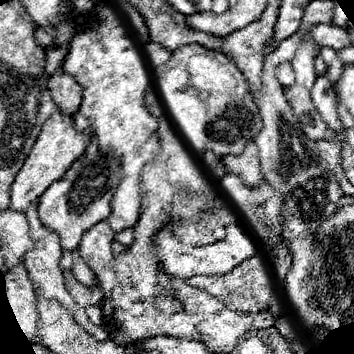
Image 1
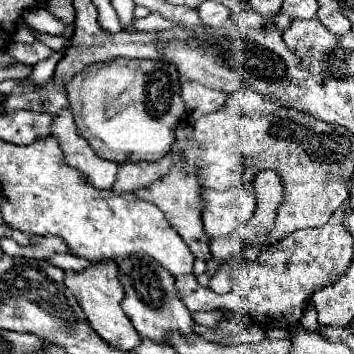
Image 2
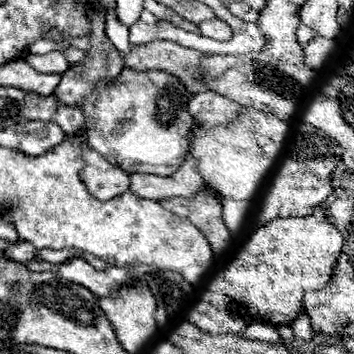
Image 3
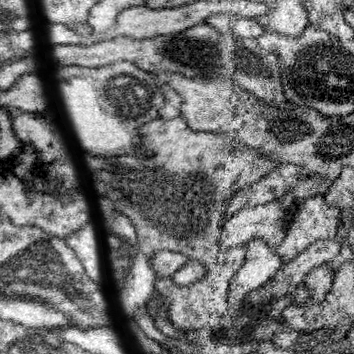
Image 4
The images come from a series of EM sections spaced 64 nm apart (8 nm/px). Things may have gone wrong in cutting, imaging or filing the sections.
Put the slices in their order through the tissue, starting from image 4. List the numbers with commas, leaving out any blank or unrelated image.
4, 1, 2, 3

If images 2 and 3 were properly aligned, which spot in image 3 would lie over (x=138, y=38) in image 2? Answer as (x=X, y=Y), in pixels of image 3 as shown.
(x=147, y=46)

